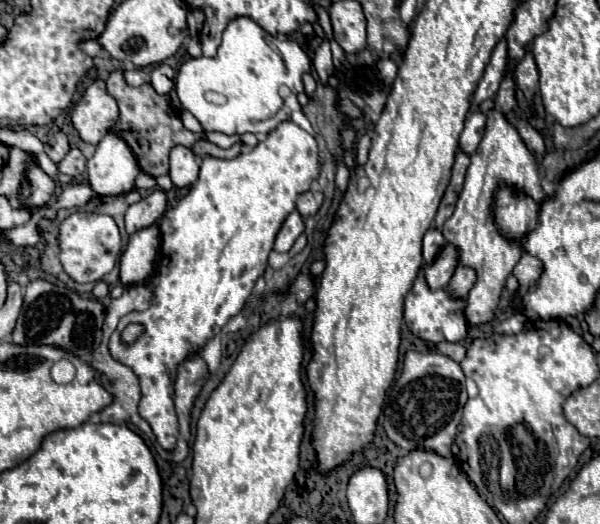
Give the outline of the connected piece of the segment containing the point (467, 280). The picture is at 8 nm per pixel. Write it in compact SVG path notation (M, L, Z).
M457 266L453 278L449 280L449 284L447 284L447 288L445 288L445 292L447 292L451 298L461 298L461 300L465 300L467 294L469 294L469 290L471 290L471 286L473 286L473 282L475 282L475 272L473 272L471 268Z

